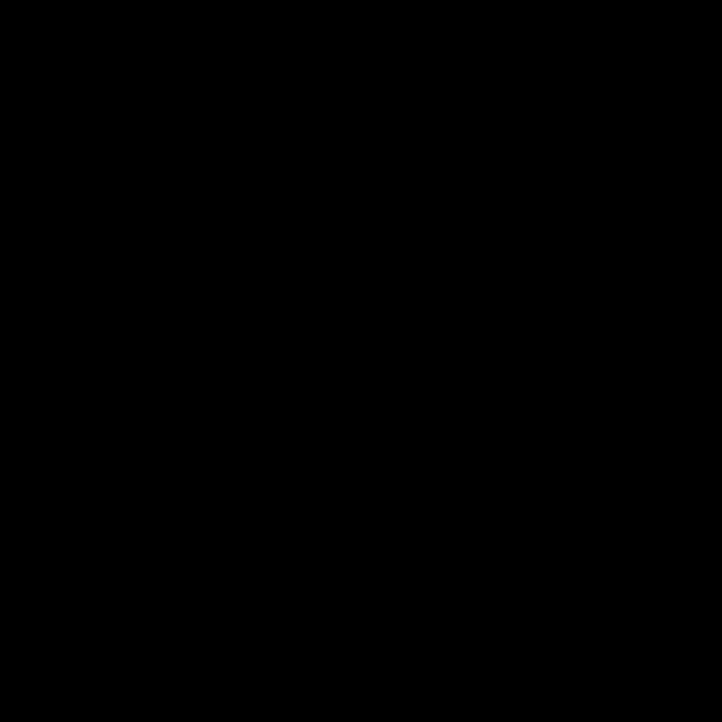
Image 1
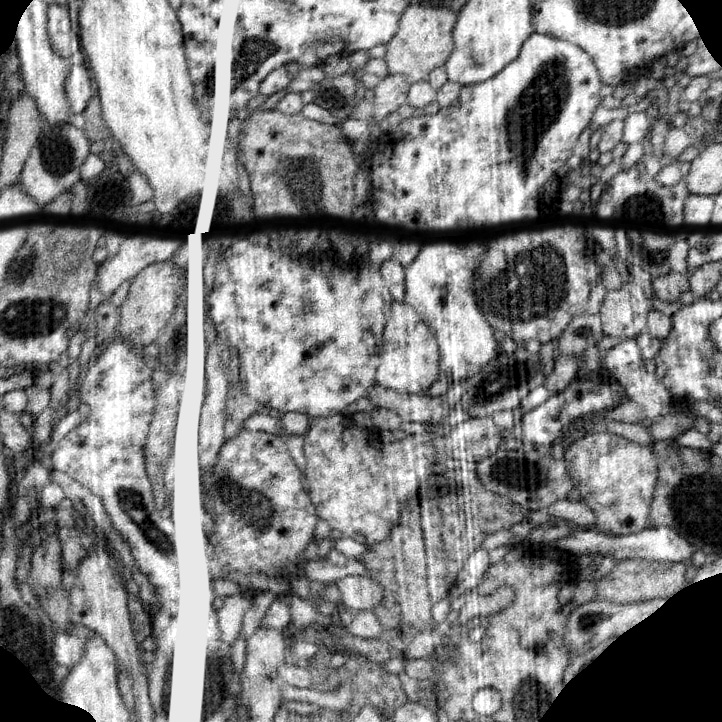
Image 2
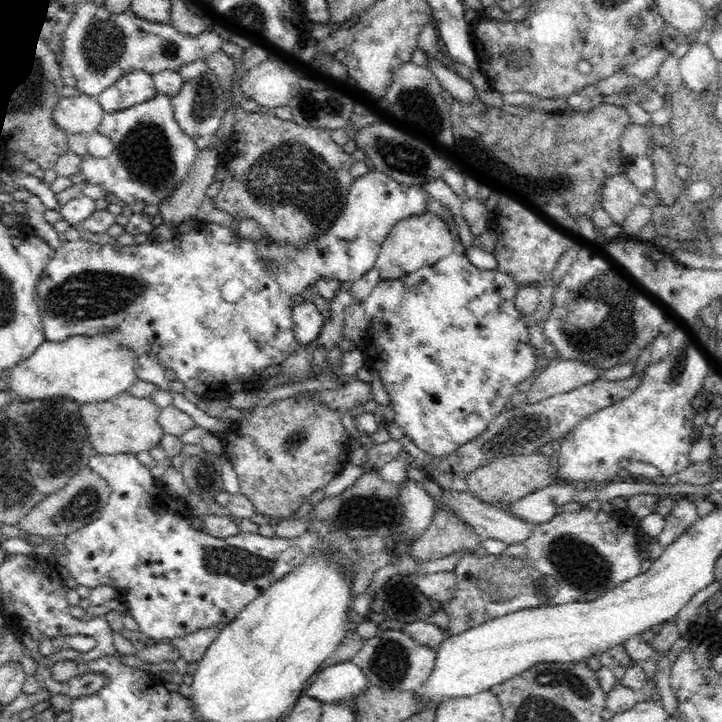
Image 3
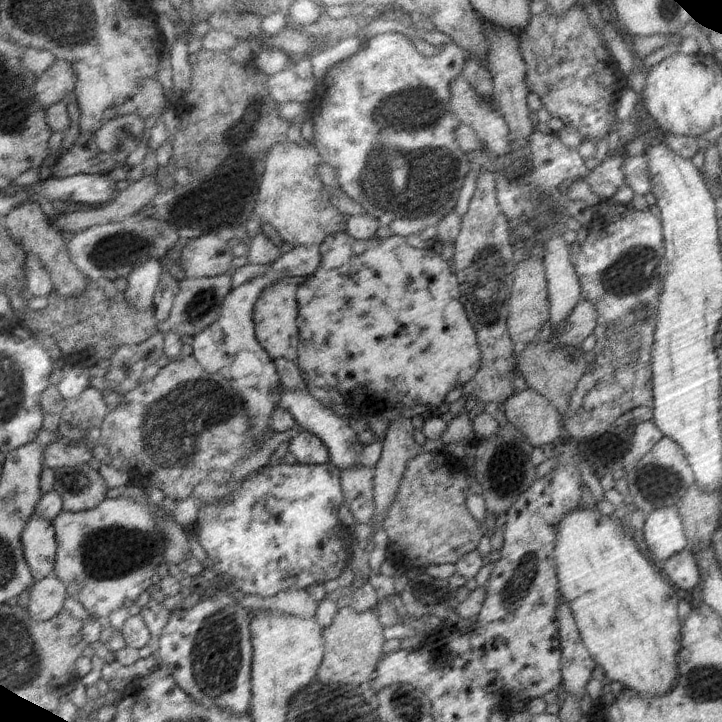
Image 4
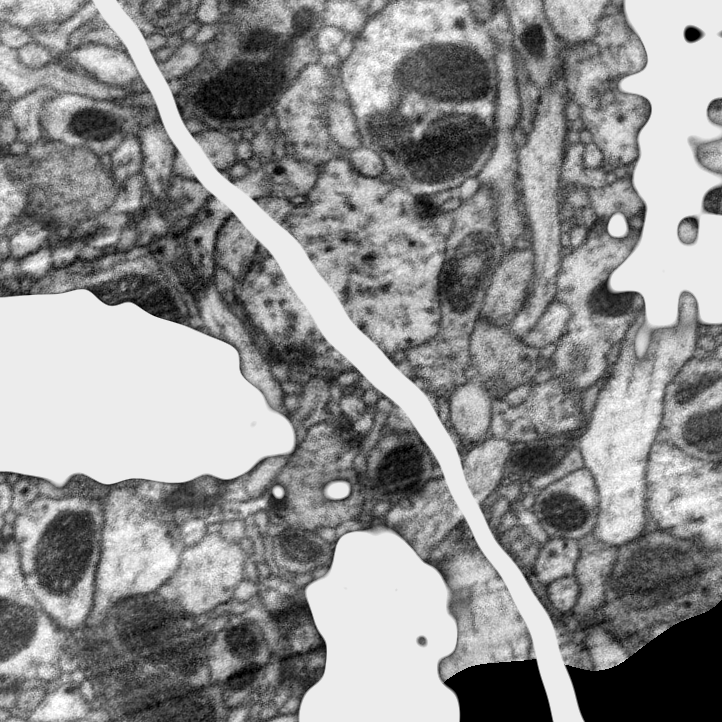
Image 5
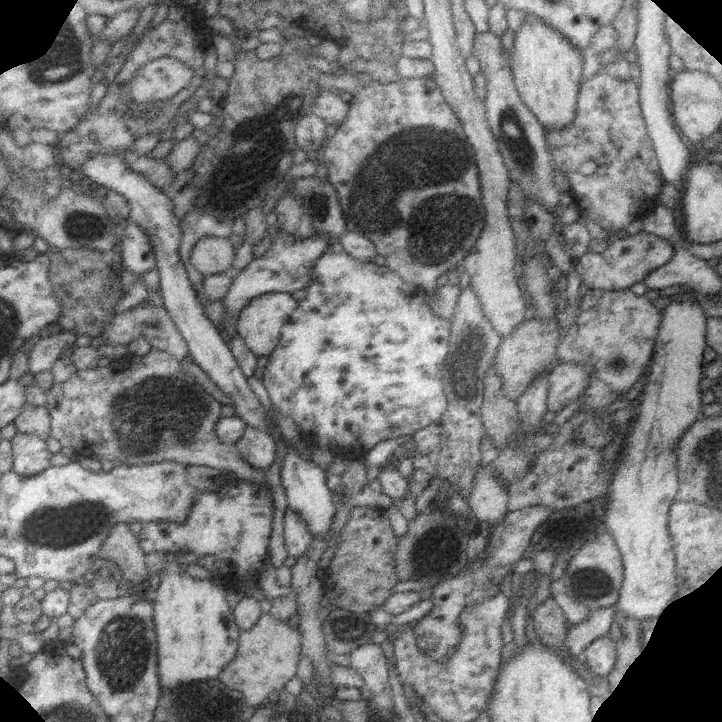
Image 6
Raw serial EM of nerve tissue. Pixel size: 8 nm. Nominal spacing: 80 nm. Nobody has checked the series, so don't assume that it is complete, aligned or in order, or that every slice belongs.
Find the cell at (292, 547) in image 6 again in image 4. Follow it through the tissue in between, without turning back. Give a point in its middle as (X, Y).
(358, 488)

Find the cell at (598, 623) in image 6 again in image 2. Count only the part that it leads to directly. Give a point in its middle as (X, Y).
(79, 89)

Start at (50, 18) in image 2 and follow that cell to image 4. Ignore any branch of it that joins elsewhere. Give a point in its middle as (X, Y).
(682, 569)

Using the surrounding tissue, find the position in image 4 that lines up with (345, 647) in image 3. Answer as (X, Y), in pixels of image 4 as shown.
(628, 513)

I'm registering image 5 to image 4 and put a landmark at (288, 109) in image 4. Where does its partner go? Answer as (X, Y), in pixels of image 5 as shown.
(330, 35)

